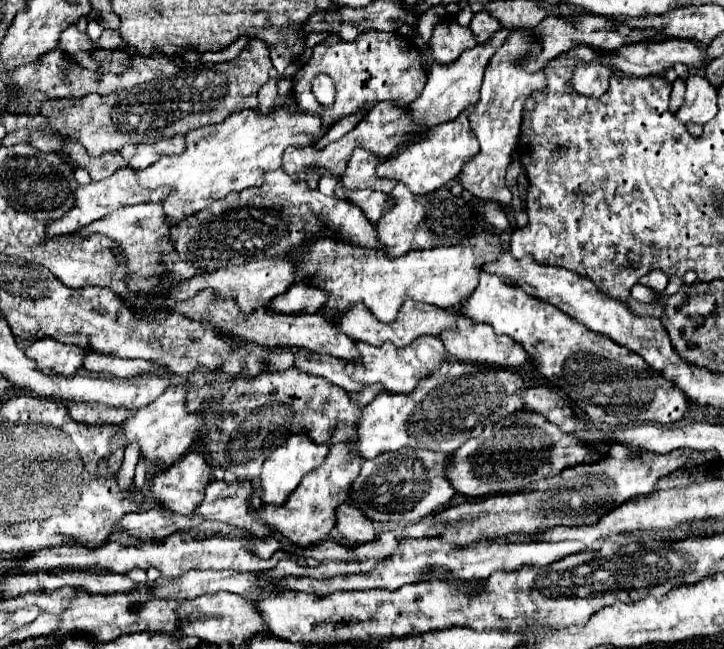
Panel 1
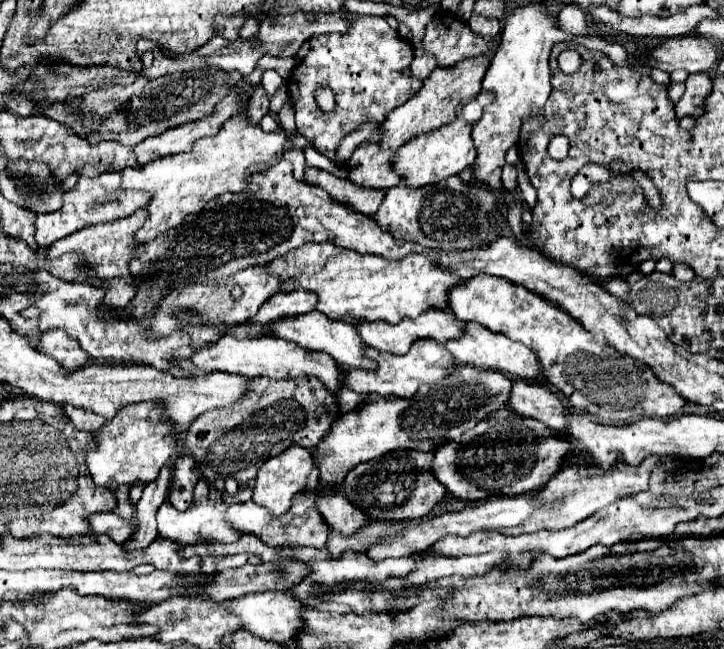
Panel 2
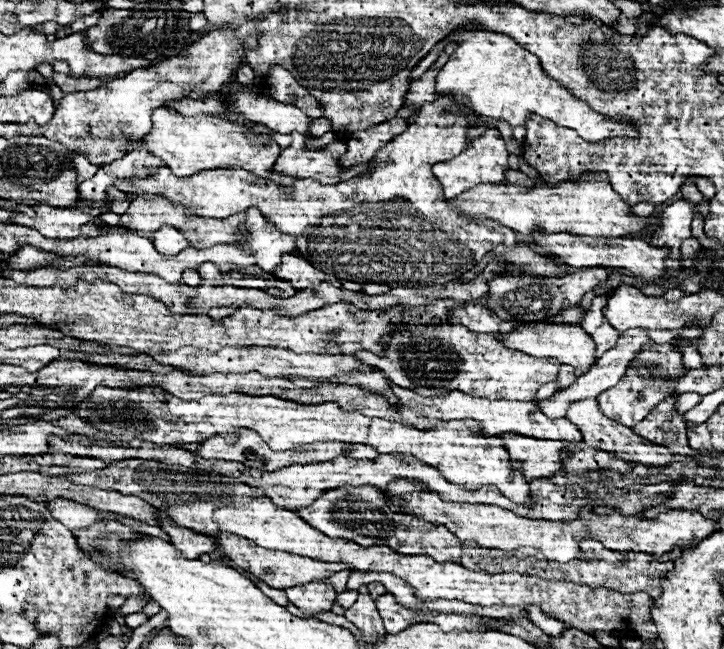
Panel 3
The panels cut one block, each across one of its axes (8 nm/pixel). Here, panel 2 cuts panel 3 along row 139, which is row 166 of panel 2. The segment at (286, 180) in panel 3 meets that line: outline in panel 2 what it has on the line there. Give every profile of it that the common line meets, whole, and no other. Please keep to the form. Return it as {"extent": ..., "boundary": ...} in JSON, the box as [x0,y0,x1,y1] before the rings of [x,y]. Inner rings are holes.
{"extent":[120,114,292,244],"boundary":[[[238,114],[236,118],[230,118],[228,122],[224,122],[224,126],[220,128],[220,132],[212,138],[200,138],[200,142],[194,142],[190,152],[184,154],[174,154],[168,158],[156,158],[152,162],[148,162],[146,166],[142,166],[140,170],[134,168],[124,168],[122,170],[122,184],[120,190],[146,190],[152,192],[152,198],[146,206],[148,218],[144,222],[144,226],[140,230],[136,230],[134,240],[138,244],[150,242],[156,238],[156,234],[166,232],[174,226],[178,226],[182,222],[182,218],[186,218],[188,214],[194,214],[198,210],[202,210],[210,200],[222,196],[222,192],[238,192],[242,188],[246,188],[246,176],[258,170],[264,170],[268,164],[276,164],[280,162],[282,154],[286,152],[286,148],[292,148],[290,144],[290,132],[286,134],[282,132],[262,132],[260,126],[252,126],[244,114]]]}

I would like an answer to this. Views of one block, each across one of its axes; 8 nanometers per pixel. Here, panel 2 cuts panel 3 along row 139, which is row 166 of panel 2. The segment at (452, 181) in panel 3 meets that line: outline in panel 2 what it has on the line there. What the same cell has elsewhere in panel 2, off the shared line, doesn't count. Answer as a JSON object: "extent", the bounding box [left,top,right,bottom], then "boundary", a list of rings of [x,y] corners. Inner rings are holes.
{"extent":[472,2,631,188],"boundary":[[[528,2],[510,10],[510,14],[504,20],[502,42],[496,48],[496,54],[492,56],[492,62],[482,80],[482,88],[492,90],[496,94],[496,100],[484,108],[482,118],[472,128],[472,138],[478,150],[474,178],[490,188],[502,188],[500,172],[506,164],[504,154],[518,142],[518,132],[524,116],[530,116],[530,112],[534,112],[534,106],[542,106],[550,96],[552,88],[548,58],[556,42],[573,41],[590,50],[603,52],[618,66],[631,66],[630,55],[620,44],[608,44],[598,35],[566,35],[556,26],[554,18],[548,12],[550,6],[546,2]]]}

